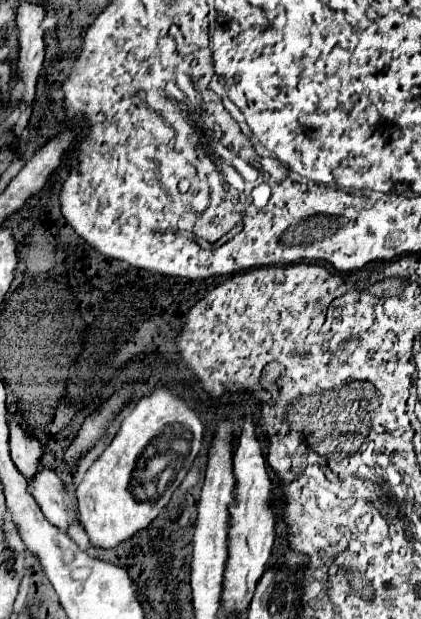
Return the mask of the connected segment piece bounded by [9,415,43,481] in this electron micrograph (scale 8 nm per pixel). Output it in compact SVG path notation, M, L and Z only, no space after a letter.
M9 415L9 429L11 429L11 437L9 437L9 445L11 445L11 459L15 463L15 467L19 469L19 473L25 475L25 479L33 479L35 473L39 471L39 461L43 457L43 449L39 445L39 441L35 437L29 437L17 423L15 419Z

